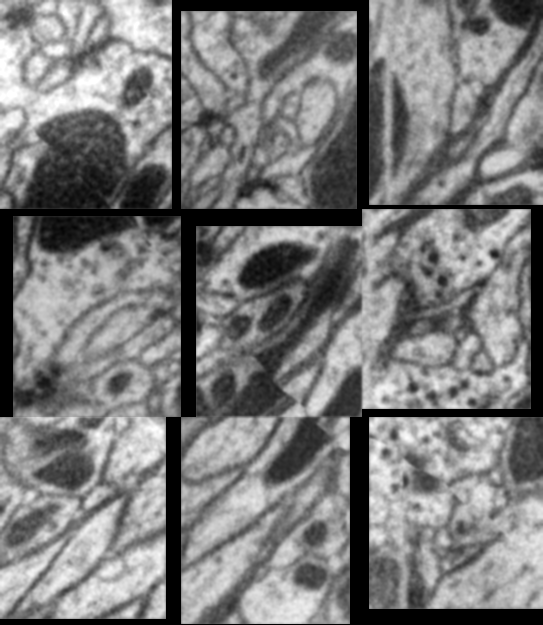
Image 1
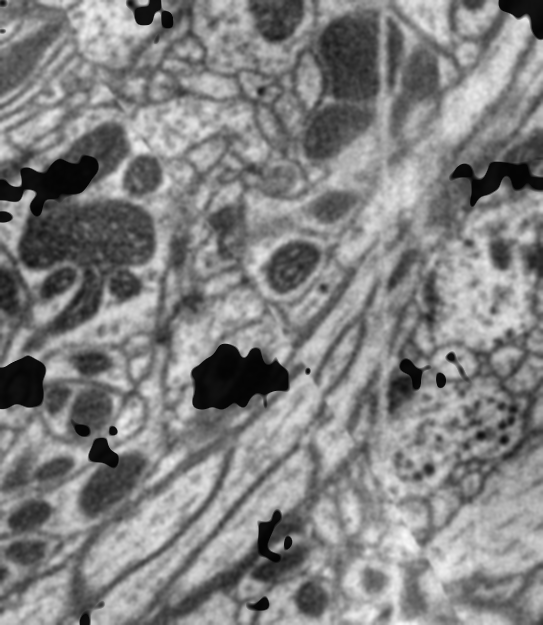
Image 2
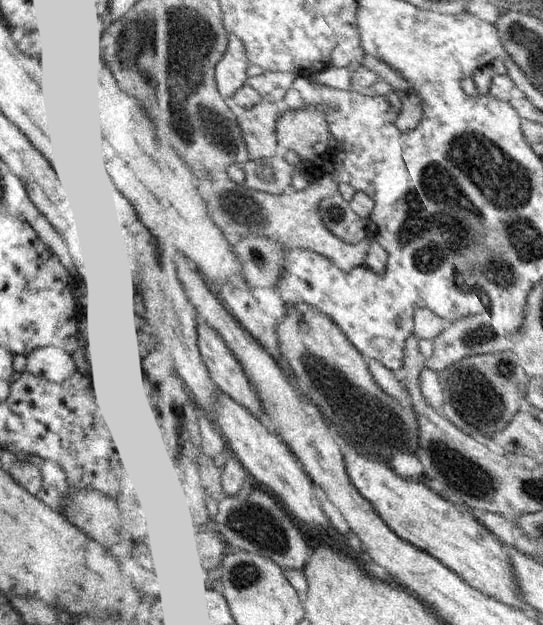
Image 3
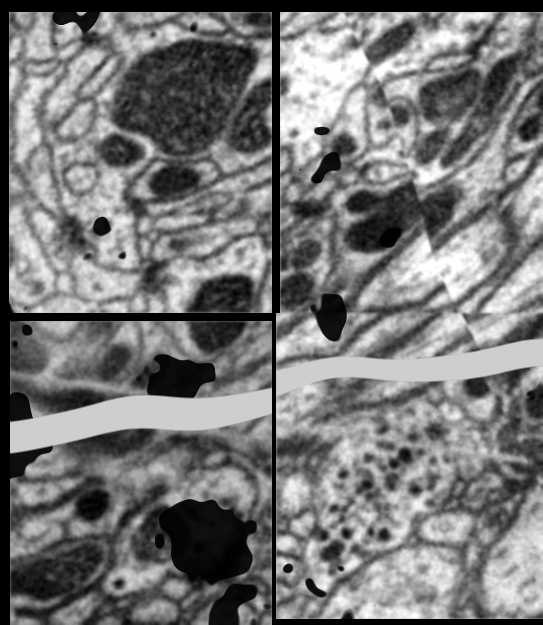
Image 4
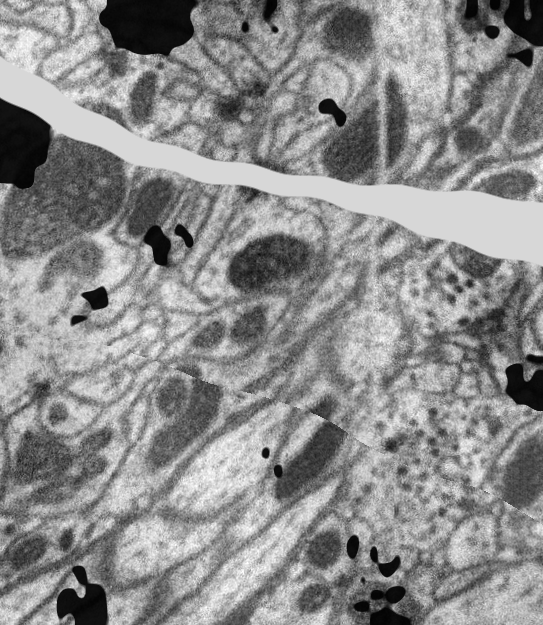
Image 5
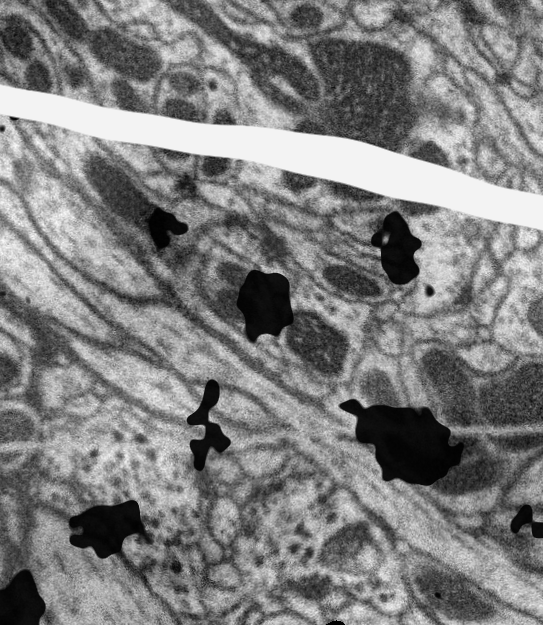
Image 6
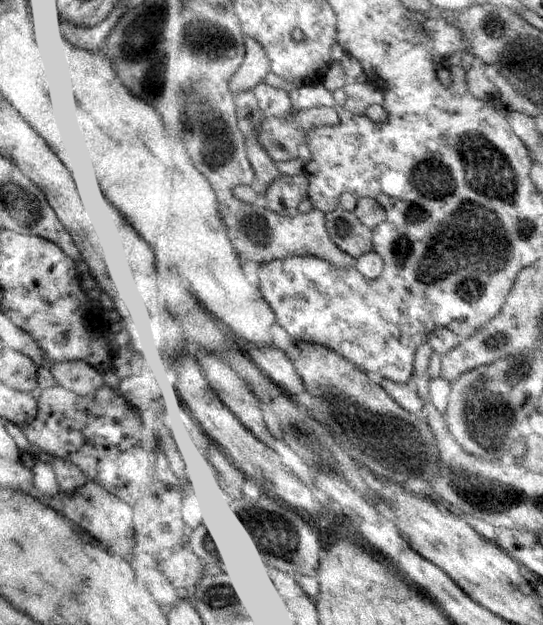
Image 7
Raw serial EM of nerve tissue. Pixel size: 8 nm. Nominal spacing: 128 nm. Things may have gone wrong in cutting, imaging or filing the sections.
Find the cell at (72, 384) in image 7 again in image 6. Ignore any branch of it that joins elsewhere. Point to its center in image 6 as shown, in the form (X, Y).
(223, 523)

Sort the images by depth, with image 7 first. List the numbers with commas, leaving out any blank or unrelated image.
7, 3, 2, 6, 4, 5, 1

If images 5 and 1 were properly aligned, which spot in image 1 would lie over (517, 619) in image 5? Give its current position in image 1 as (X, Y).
(524, 594)

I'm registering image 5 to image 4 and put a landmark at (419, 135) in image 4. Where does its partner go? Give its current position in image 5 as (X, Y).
(74, 437)

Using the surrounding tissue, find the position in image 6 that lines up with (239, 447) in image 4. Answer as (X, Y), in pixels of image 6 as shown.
(294, 445)

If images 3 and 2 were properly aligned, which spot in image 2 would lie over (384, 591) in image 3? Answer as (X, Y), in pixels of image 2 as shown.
(164, 615)

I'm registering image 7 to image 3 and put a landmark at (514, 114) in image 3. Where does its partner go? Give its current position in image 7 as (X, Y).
(499, 101)

